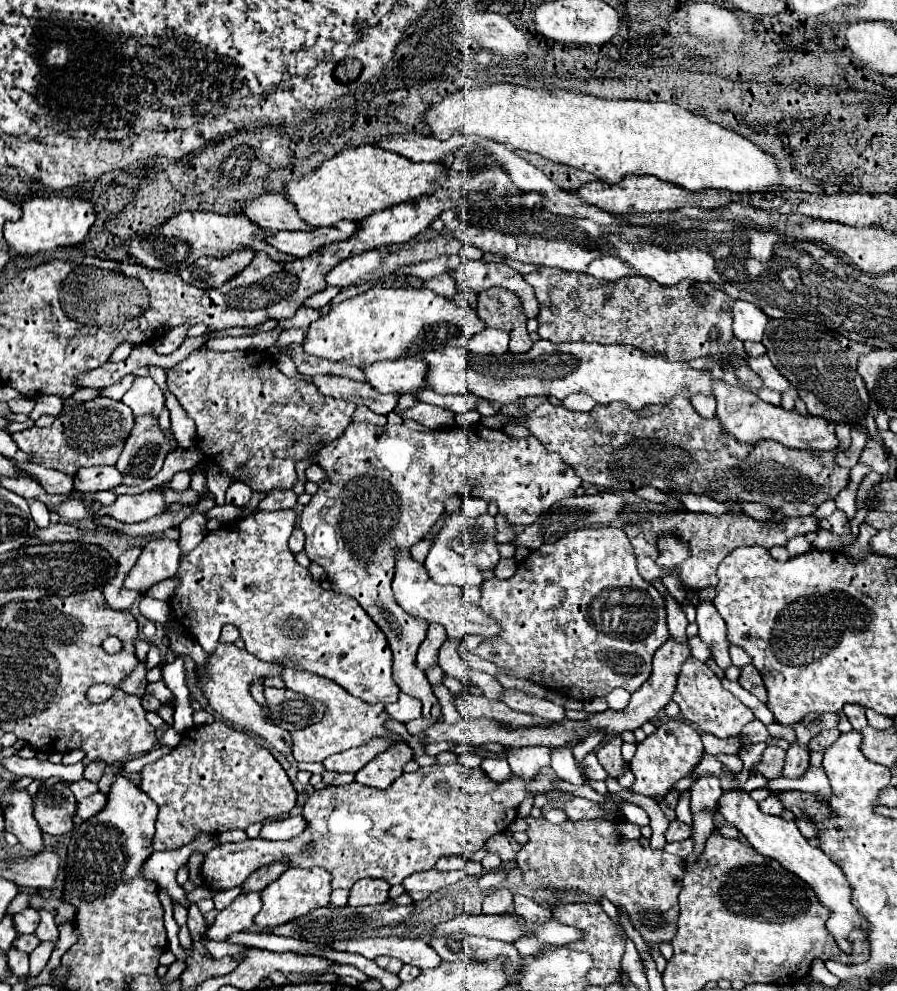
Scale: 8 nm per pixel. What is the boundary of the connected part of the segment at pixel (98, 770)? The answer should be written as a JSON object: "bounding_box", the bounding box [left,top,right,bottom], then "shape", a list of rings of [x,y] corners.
{"bounding_box":[84,761,105,783],"shape":[[[102,761],[89,764],[84,770],[84,778],[98,783],[104,773],[105,766],[105,763]]]}

